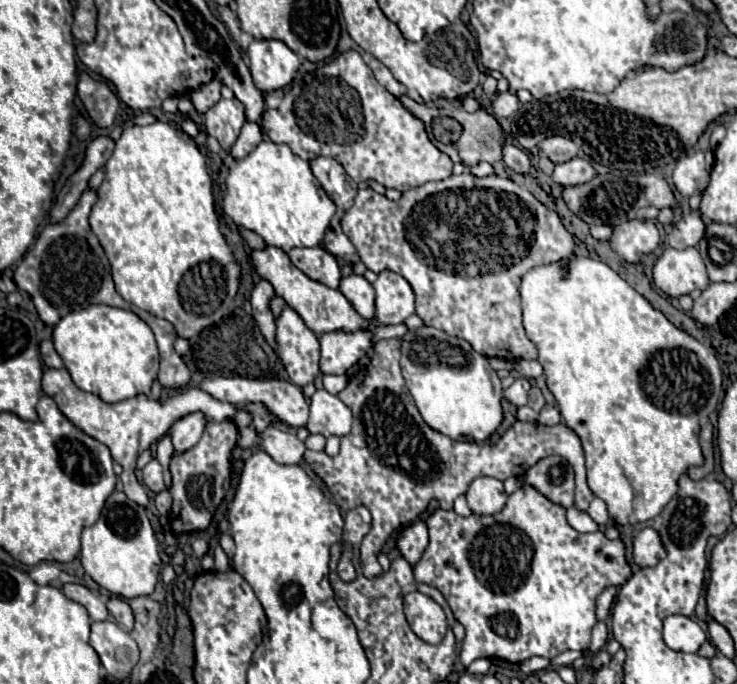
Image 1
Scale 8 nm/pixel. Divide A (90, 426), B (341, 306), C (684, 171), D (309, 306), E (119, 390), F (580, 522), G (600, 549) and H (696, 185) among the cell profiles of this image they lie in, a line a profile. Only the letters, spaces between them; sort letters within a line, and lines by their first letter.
A
B D
C H
E
F
G

